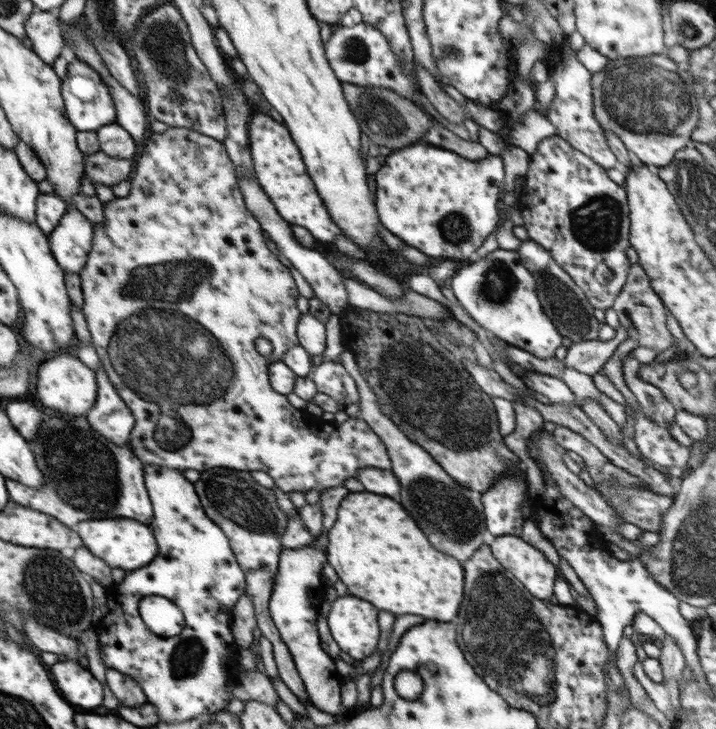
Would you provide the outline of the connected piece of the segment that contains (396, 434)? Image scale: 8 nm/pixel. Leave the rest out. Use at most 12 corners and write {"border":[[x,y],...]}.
{"border":[[344,348],[358,418],[386,446],[400,504],[434,548],[466,562],[484,544],[479,492],[453,480],[382,414]]}

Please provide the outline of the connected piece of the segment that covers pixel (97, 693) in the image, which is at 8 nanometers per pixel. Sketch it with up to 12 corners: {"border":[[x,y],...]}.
{"border":[[77,661],[48,670],[73,706],[102,706],[102,684]]}

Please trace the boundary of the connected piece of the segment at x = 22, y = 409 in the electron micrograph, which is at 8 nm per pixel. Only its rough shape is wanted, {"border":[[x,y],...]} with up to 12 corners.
{"border":[[8,400],[6,412],[20,436],[34,440],[42,412],[30,402]]}

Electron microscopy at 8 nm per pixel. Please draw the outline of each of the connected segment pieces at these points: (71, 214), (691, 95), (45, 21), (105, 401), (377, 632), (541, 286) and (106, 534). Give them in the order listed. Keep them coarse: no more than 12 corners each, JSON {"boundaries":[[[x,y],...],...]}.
{"boundaries":[[[68,207],[49,235],[60,268],[79,274],[94,224]],[[666,54],[608,59],[597,121],[638,163],[673,162],[698,88]],[[56,12],[25,23],[31,49],[50,66],[66,46]],[[100,367],[97,399],[86,417],[118,446],[129,445],[135,418]],[[338,597],[326,622],[356,663],[378,650],[378,610]],[[522,241],[542,310],[573,343],[600,321],[574,279],[540,244]],[[85,520],[75,529],[94,556],[134,571],[158,554],[148,524]]]}

